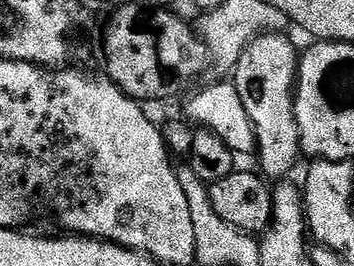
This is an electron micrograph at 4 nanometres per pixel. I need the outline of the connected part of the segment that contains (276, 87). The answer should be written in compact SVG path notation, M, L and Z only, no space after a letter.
M266 32L252 37L233 67L233 81L249 120L253 120L258 169L268 179L283 180L301 159L299 129L295 115L295 88L299 72L300 51L283 32Z

